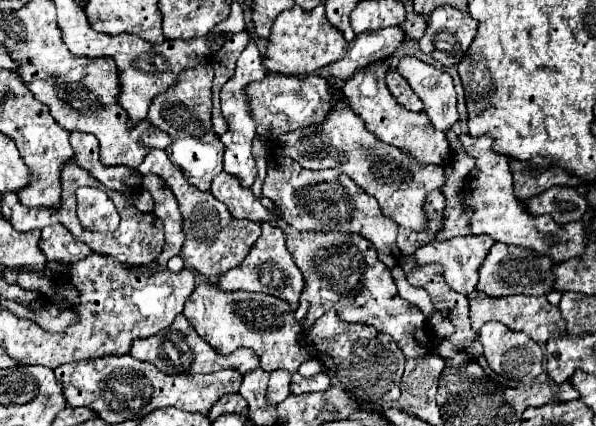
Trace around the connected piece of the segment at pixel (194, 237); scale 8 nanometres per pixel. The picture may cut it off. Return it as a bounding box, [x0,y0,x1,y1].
[137,150,261,280]

